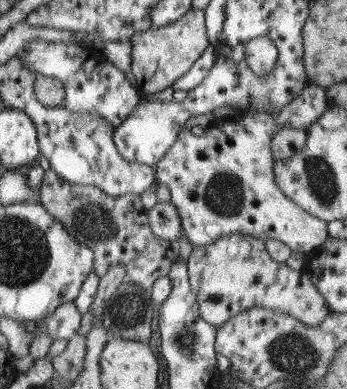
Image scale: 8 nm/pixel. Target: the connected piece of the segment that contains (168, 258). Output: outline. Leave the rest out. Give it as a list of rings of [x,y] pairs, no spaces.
[[[52,169],[45,171],[39,189],[40,203],[44,208],[66,226],[66,232],[74,236],[78,245],[95,253],[98,277],[101,278],[112,265],[120,265],[127,270],[126,282],[138,284],[150,292],[156,279],[168,275],[174,259],[174,246],[150,229],[148,209],[144,209],[140,194],[112,197],[96,185],[68,181]]]

